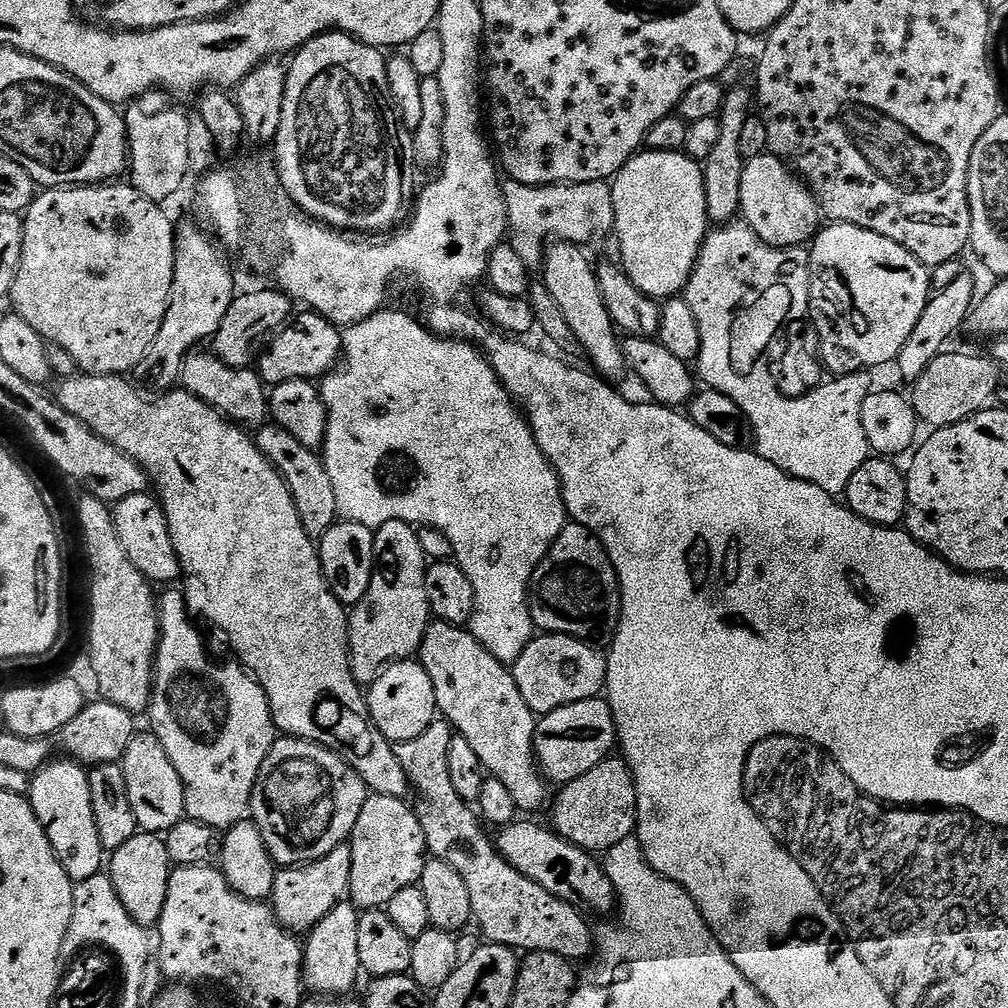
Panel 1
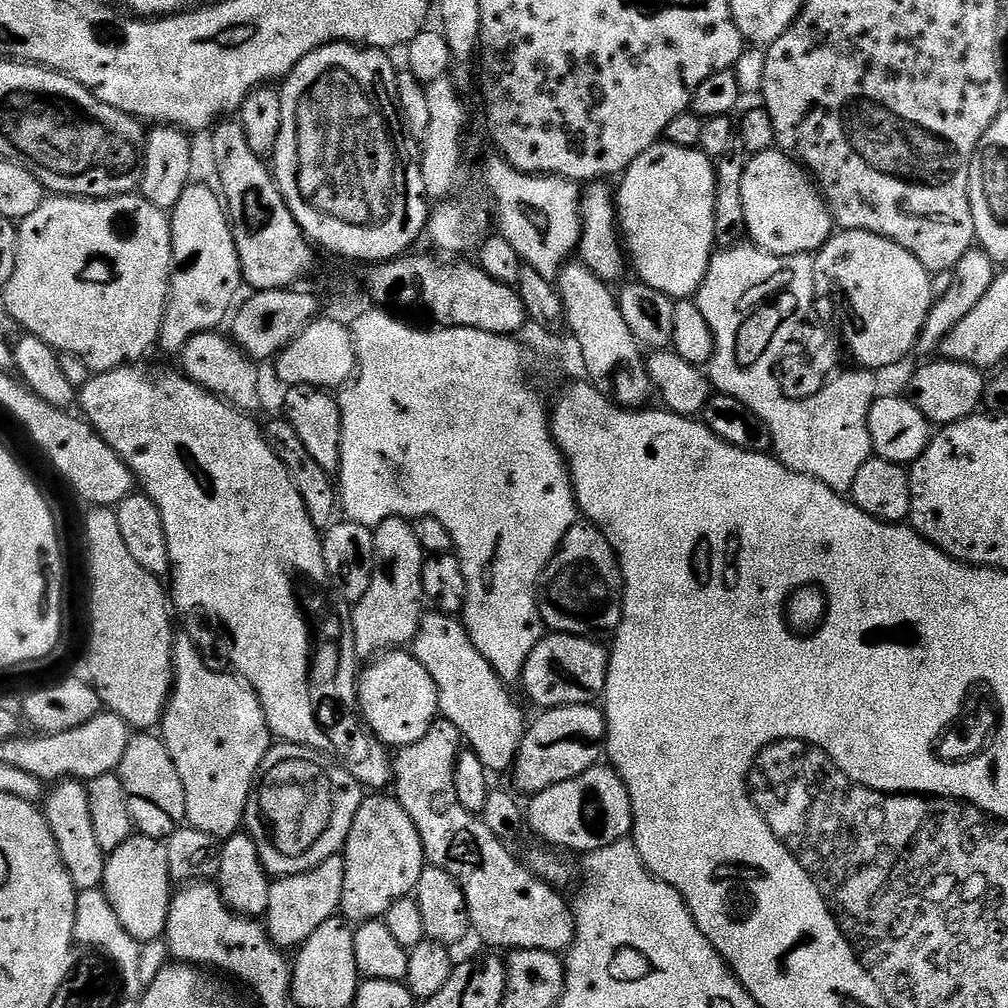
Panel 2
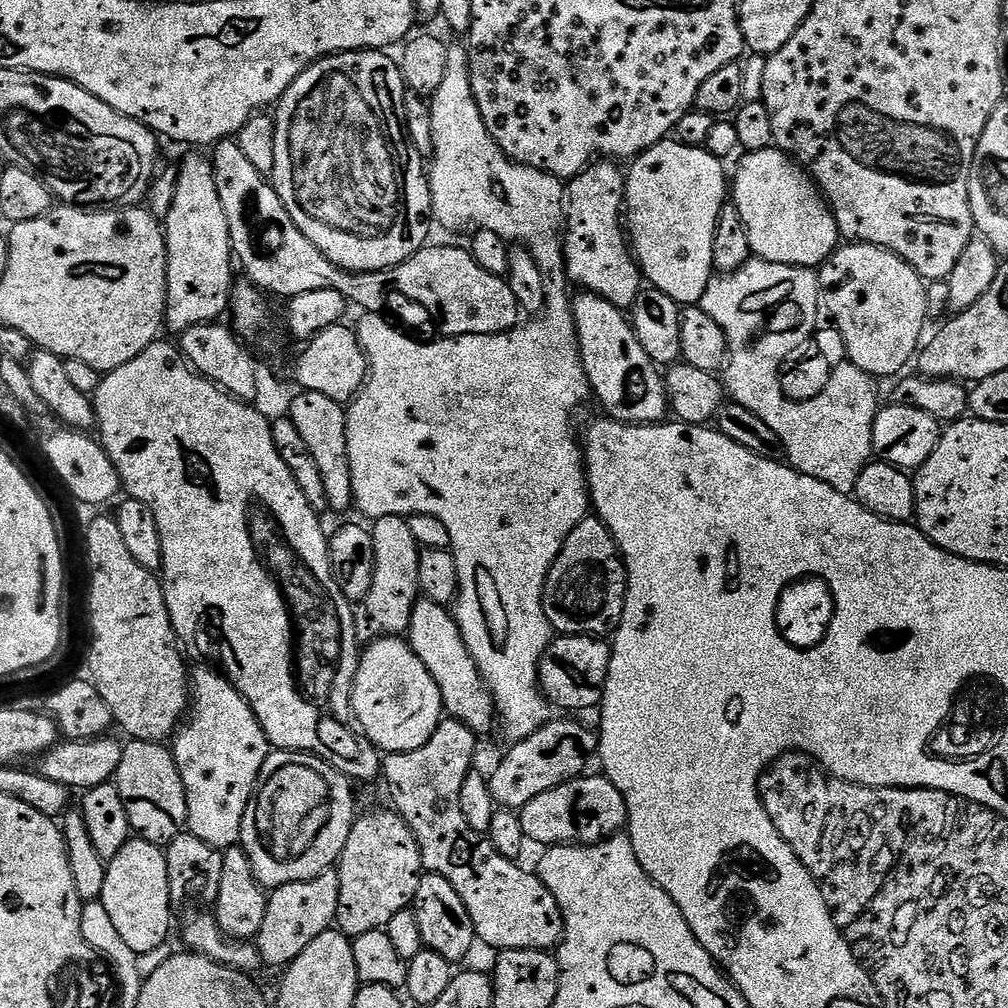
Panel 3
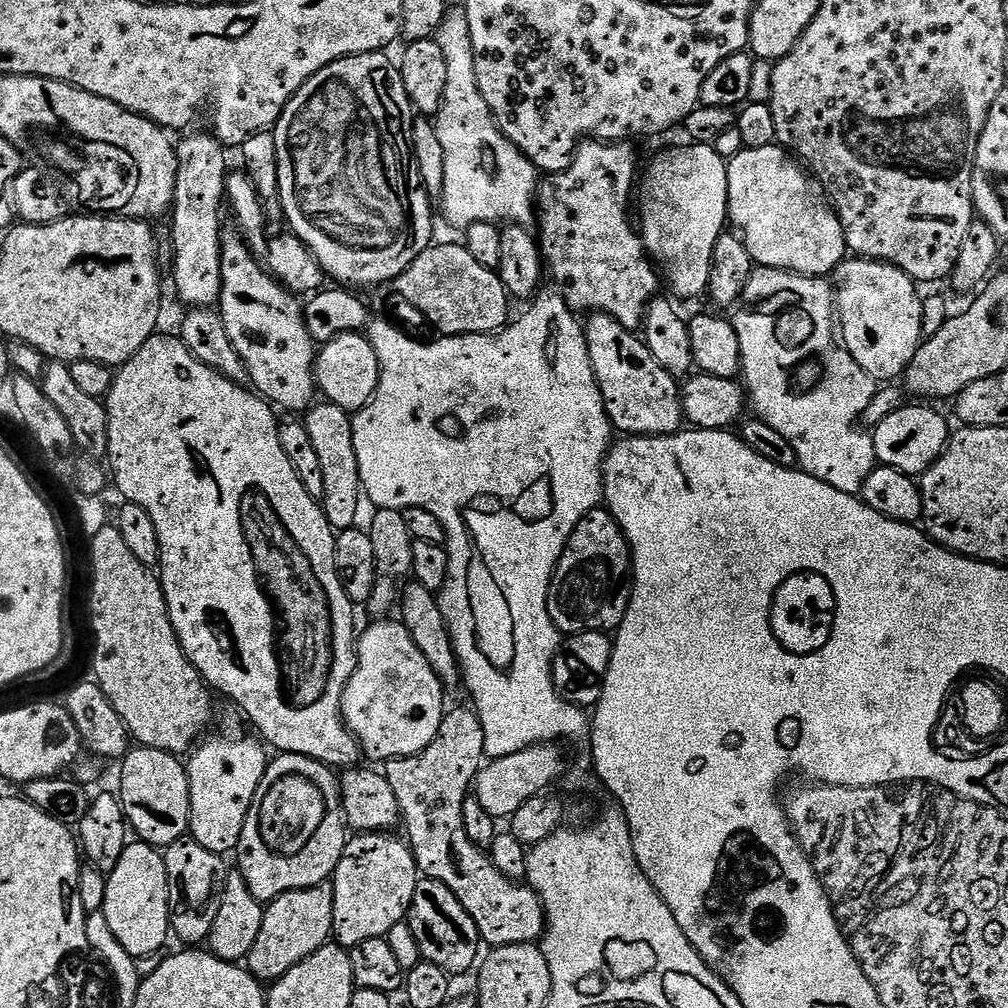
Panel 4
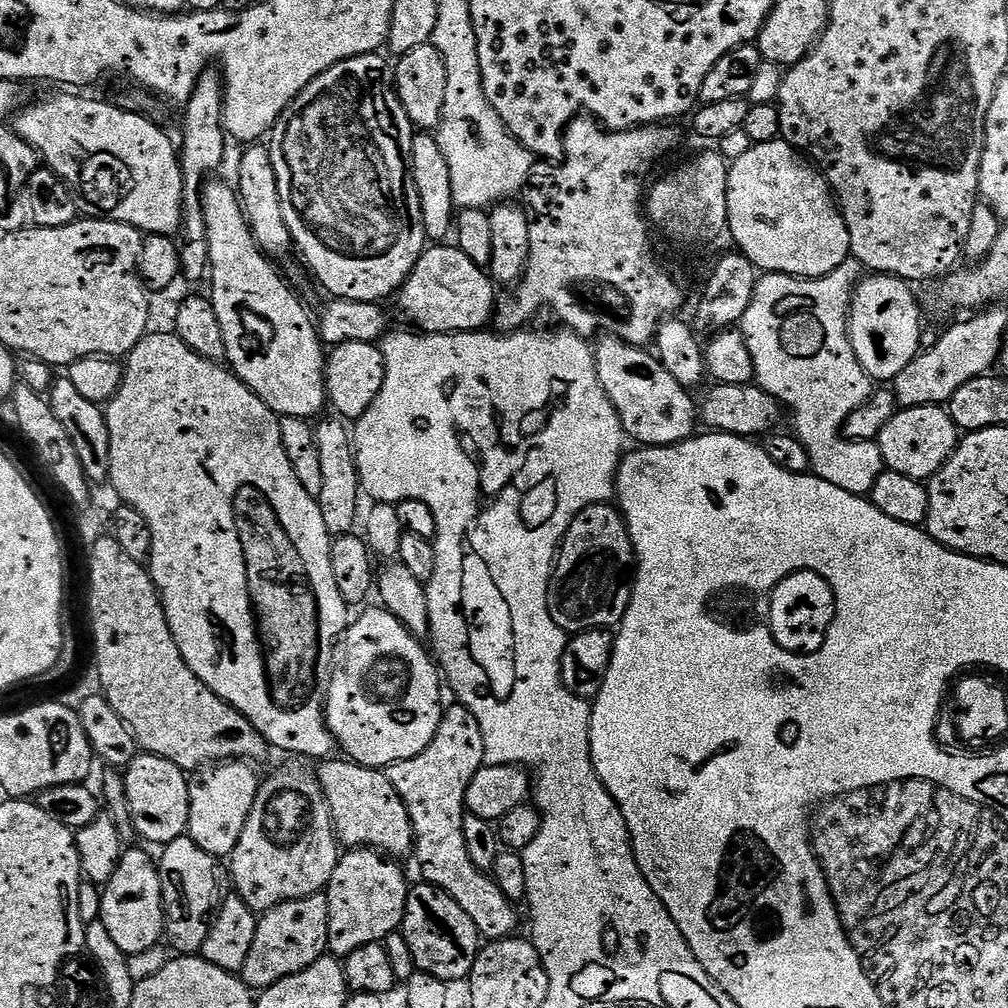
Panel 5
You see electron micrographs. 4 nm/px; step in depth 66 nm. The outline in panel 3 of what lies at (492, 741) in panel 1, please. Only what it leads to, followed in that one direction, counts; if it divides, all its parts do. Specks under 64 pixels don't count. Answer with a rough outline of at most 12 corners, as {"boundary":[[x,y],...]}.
{"boundary":[[421,598],[406,639],[445,713],[494,728],[492,693],[445,605]]}

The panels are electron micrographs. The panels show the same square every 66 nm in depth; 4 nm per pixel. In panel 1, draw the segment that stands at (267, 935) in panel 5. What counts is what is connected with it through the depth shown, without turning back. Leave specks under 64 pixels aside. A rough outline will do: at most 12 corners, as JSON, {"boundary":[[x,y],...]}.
{"boundary":[[351,847],[280,868],[280,925],[307,934],[345,903]]}

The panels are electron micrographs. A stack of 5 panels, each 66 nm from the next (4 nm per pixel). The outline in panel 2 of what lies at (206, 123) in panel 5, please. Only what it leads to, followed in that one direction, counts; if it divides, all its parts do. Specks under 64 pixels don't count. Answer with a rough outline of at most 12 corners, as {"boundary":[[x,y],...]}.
{"boundary":[[215,187],[171,208],[172,277],[158,348],[217,331],[242,289]]}

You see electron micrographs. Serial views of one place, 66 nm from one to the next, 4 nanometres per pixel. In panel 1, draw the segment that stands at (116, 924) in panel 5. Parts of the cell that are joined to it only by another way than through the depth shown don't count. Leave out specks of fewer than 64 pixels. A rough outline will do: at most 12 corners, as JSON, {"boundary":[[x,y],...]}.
{"boundary":[[137,831],[111,853],[130,918],[159,925],[170,875],[167,843]]}

